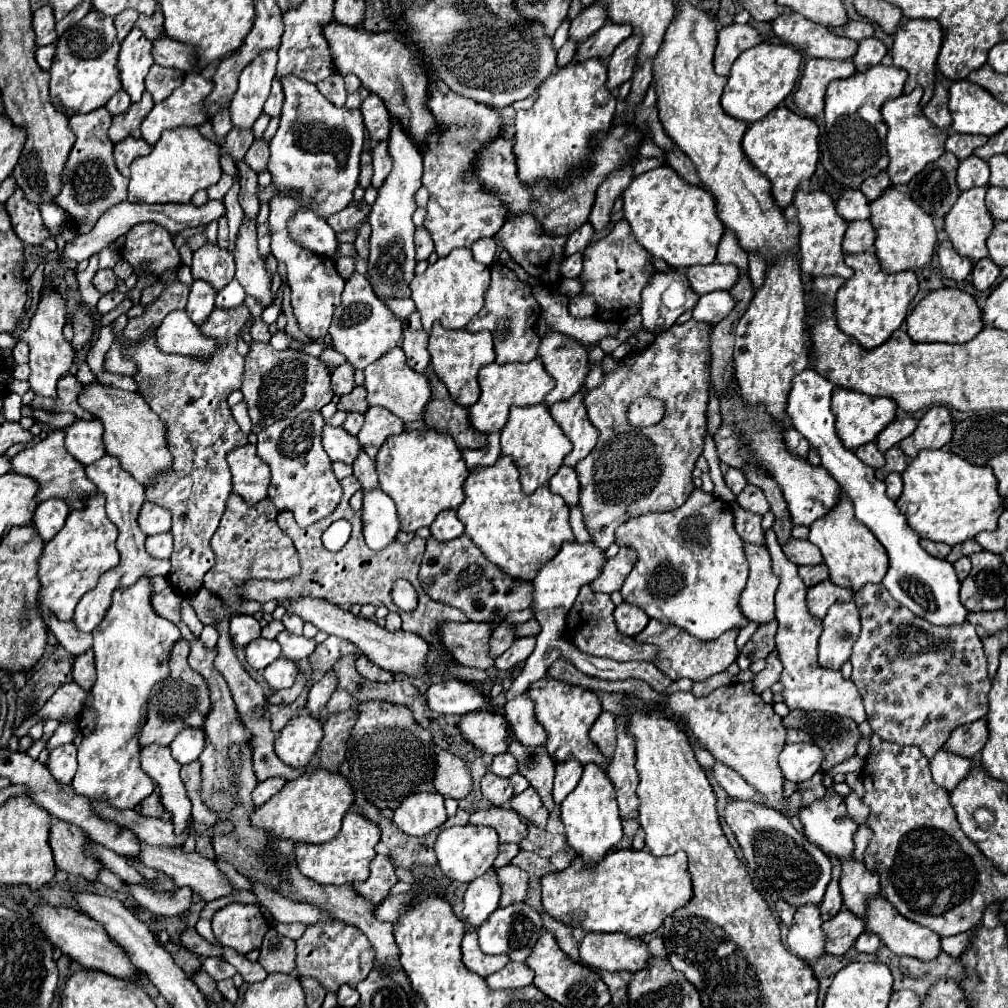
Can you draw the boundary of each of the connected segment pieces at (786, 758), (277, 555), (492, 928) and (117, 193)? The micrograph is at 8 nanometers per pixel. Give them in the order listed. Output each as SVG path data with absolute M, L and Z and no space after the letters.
M785 744L779 754L779 766L785 780L805 782L821 770L823 750L817 744Z
M231 494L227 500L225 514L217 532L211 538L211 550L215 552L215 566L205 574L205 588L213 594L221 596L231 606L237 606L239 586L249 578L265 578L265 580L285 580L301 570L301 562L297 550L287 534L279 530L275 518L279 510L263 500L255 506L249 506L239 494Z
M519 902L507 908L497 908L491 914L491 918L479 928L479 946L485 954L507 954L513 962L525 962L541 934L545 934L545 928L539 912L525 902Z
M107 108L93 110L89 114L75 114L69 118L69 128L75 132L77 142L69 152L61 174L61 192L53 198L57 206L71 214L77 232L87 232L103 212L111 206L127 200L127 178L115 166L113 142L107 136L111 126L111 114Z

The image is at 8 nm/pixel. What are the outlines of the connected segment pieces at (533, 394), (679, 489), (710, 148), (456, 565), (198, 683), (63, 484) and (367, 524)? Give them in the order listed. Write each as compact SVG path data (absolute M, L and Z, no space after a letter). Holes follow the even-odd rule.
M535 358L527 364L503 364L503 366L489 364L479 370L479 386L481 386L481 396L473 406L469 406L469 422L477 432L495 434L505 426L511 406L541 404L545 396L553 390L555 382L545 372L539 358Z
M689 320L685 324L675 324L667 334L659 334L651 346L643 352L629 352L619 368L603 376L603 382L595 390L585 392L585 408L591 424L599 430L597 446L581 462L577 462L575 472L581 482L579 506L583 510L587 532L593 538L593 544L603 552L615 540L615 530L641 514L647 512L667 512L675 510L685 502L685 498L695 490L691 482L691 472L697 458L703 454L705 434L707 434L707 404L709 404L709 360L711 360L711 330L707 322ZM651 396L665 404L665 414L661 422L639 428L627 420L629 406L641 398Z
M691 2L675 4L675 18L665 32L663 44L653 62L653 88L655 88L655 96L657 96L657 112L659 112L659 120L667 132L667 136L691 158L691 162L695 164L695 168L699 172L701 182L715 194L721 222L735 232L739 246L745 252L751 252L751 250L763 252L767 256L765 260L769 262L769 260L773 260L773 256L779 256L785 250L799 248L797 246L799 226L789 224L785 220L783 210L777 208L771 198L769 180L747 162L747 158L741 150L741 140L747 130L747 124L739 122L735 118L729 118L719 104L727 78L715 74L715 70L713 70L713 52L717 46L715 26L717 26L717 16L713 16L711 12L705 12L697 6L693 6Z
M465 534L449 542L439 542L437 538L429 536L419 580L427 596L463 610L471 622L499 622L505 614L531 606L531 582L519 584L517 580L507 578L507 574L499 572L497 566L487 562L487 558L471 540L465 538Z
M179 640L171 650L169 676L165 680L161 680L157 686L153 686L153 694L147 704L147 720L145 720L145 724L141 728L141 736L139 736L141 746L149 746L149 744L169 746L181 730L203 726L207 712L211 710L209 686L207 686L205 678L189 666L187 654L189 654L187 640Z
M55 430L47 438L43 438L41 442L37 442L31 448L25 448L23 452L19 452L11 460L11 464L13 464L13 470L17 474L35 478L39 482L39 492L37 492L37 498L35 498L37 502L45 502L49 498L63 498L71 508L83 508L87 498L93 496L97 492L97 488L85 476L85 466L67 452L63 438L65 438L63 430Z
M381 490L363 492L363 534L373 550L391 544L399 532L399 518L393 500Z

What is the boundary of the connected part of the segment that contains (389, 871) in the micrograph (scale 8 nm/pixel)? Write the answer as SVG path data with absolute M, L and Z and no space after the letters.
M377 856L371 862L371 874L365 882L355 882L353 890L369 900L369 902L381 902L385 896L389 896L391 888L397 884L397 876L395 876L395 866L391 864L389 856Z

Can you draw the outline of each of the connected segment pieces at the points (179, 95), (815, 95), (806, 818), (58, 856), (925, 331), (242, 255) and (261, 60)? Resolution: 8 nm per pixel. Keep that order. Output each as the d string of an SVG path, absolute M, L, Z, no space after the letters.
M199 72L185 74L183 84L175 88L169 98L155 104L153 110L145 116L141 124L143 140L153 146L163 130L175 130L179 126L197 128L207 122L207 116L201 110L201 102L211 90L213 82L205 80Z
M809 58L803 76L799 82L799 88L793 96L795 106L809 118L823 112L825 102L825 88L831 80L847 78L857 72L853 60L819 60Z
M841 794L835 796L827 796L827 798L819 798L815 800L811 806L805 806L799 810L799 820L803 826L803 834L805 838L815 844L817 848L823 850L823 854L837 858L837 860L851 860L853 858L853 850L855 850L855 834L859 824L847 814L847 806L845 806L845 798Z
M51 816L49 820L49 844L55 856L57 868L77 874L89 882L95 882L99 872L99 862L85 858L83 854L83 830L75 824Z
M941 288L929 292L907 316L907 334L913 342L947 342L947 344L963 344L975 338L983 330L981 310L975 304L975 298L969 292L959 288Z
M247 220L241 226L239 238L237 238L237 250L233 256L235 256L235 266L237 266L235 278L245 288L247 296L253 296L255 300L259 300L263 308L271 306L273 304L271 276L257 248L257 228L251 226L251 222Z
M265 50L259 58L247 66L239 76L239 90L235 92L229 114L233 128L239 130L251 130L259 114L263 112L263 104L267 100L267 94L271 90L271 80L275 76L275 64L277 64L277 52Z

